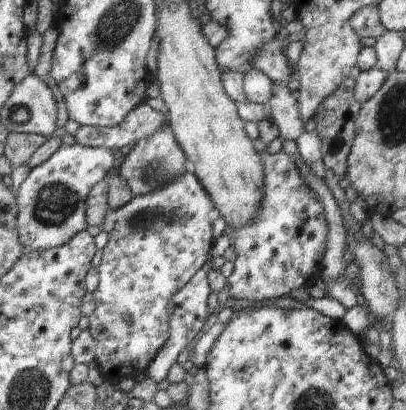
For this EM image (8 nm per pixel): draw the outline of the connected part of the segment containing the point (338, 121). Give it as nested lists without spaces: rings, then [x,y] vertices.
[[[352,78],[342,80],[342,83],[320,101],[316,107],[315,115],[311,118],[315,121],[315,134],[320,140],[320,153],[325,169],[330,169],[334,175],[342,178],[347,167],[347,155],[354,137],[354,123],[361,104],[354,99],[354,81]]]

